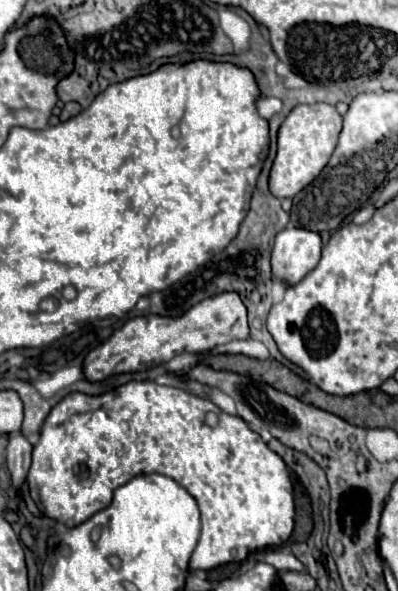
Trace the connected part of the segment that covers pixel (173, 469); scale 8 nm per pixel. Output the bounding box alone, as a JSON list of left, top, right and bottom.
[27,381,295,571]

